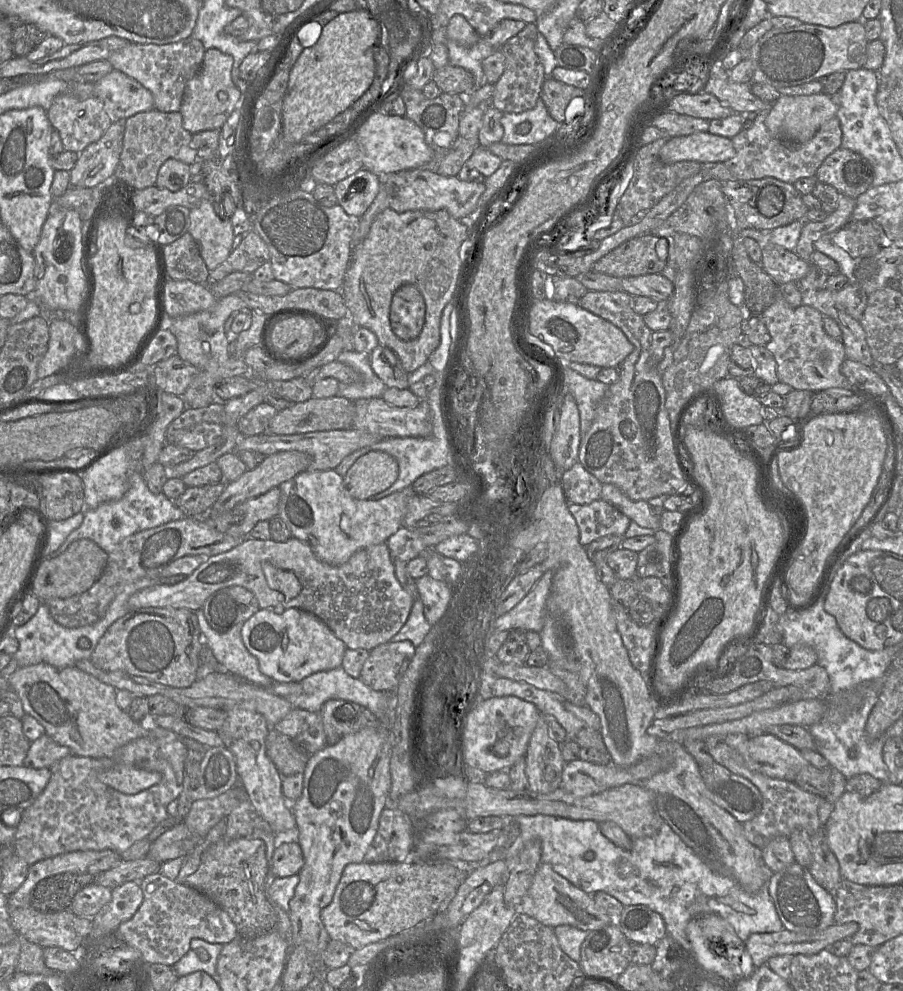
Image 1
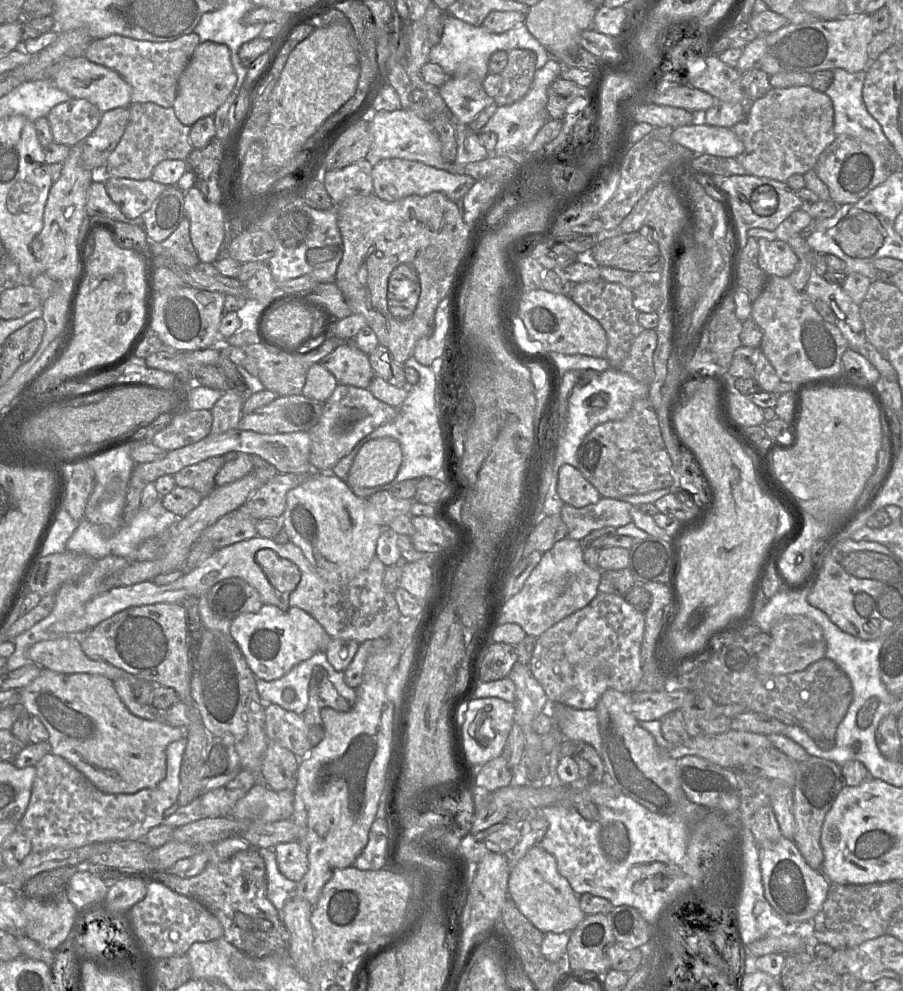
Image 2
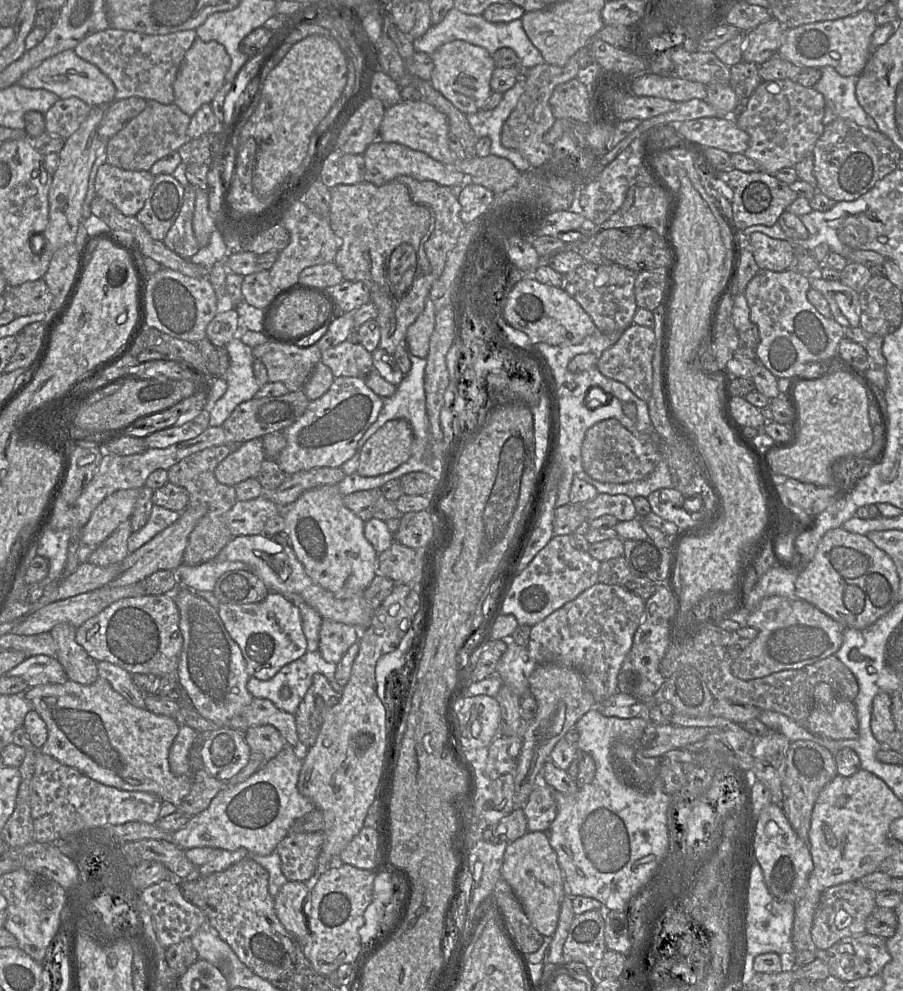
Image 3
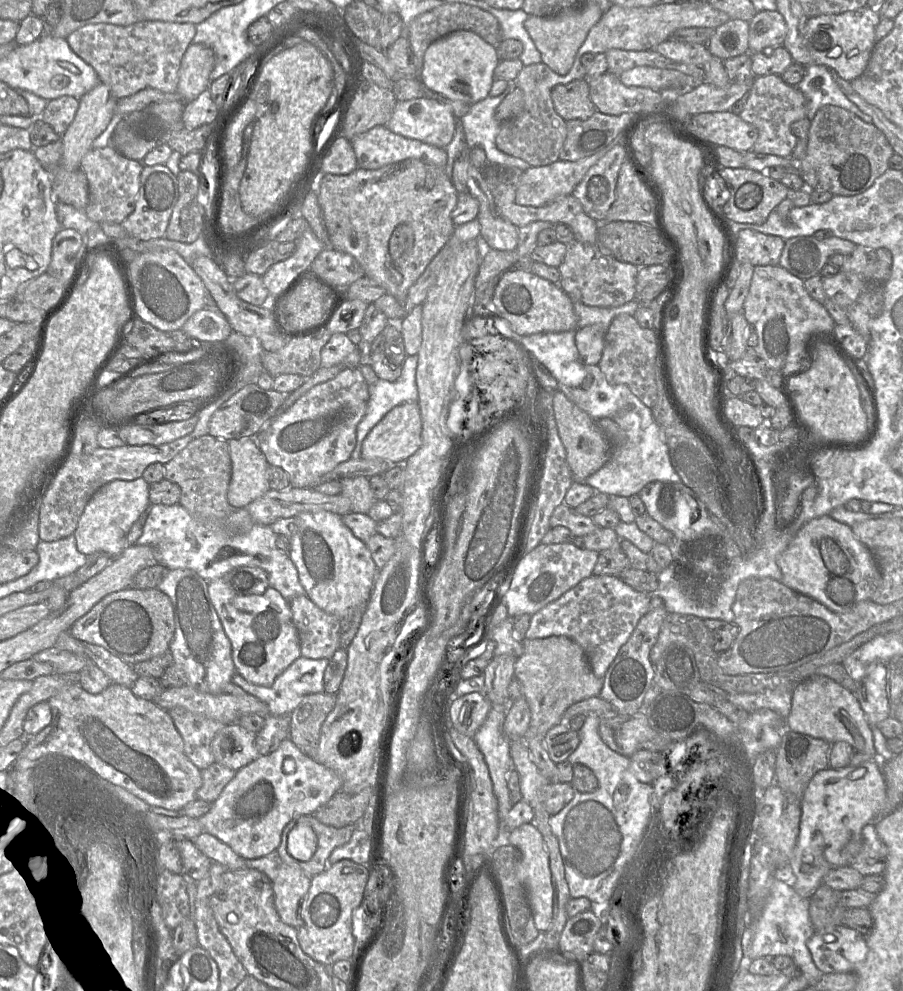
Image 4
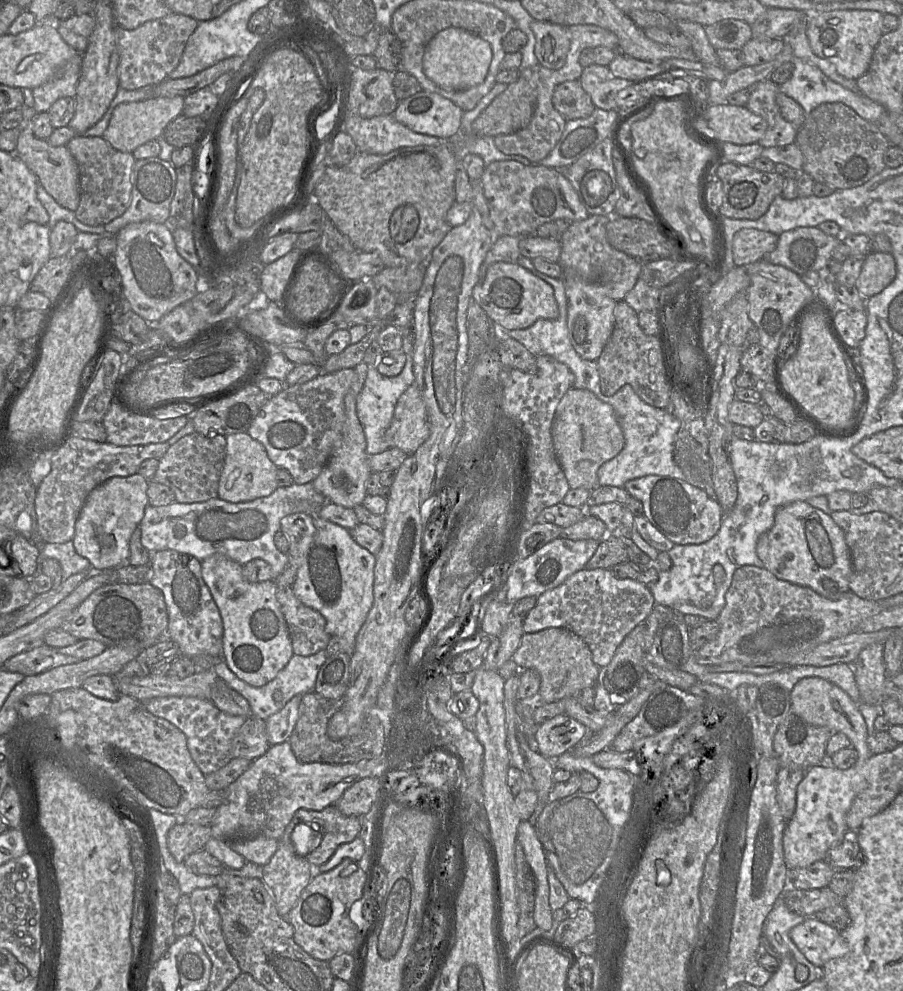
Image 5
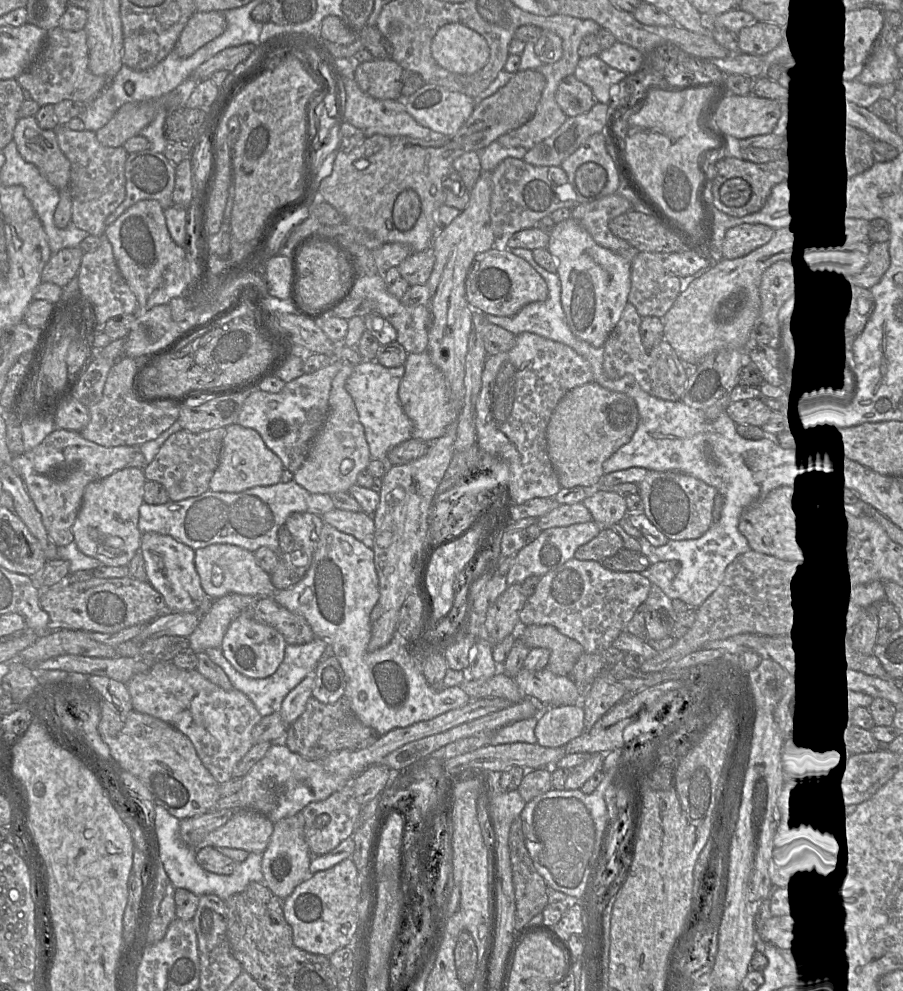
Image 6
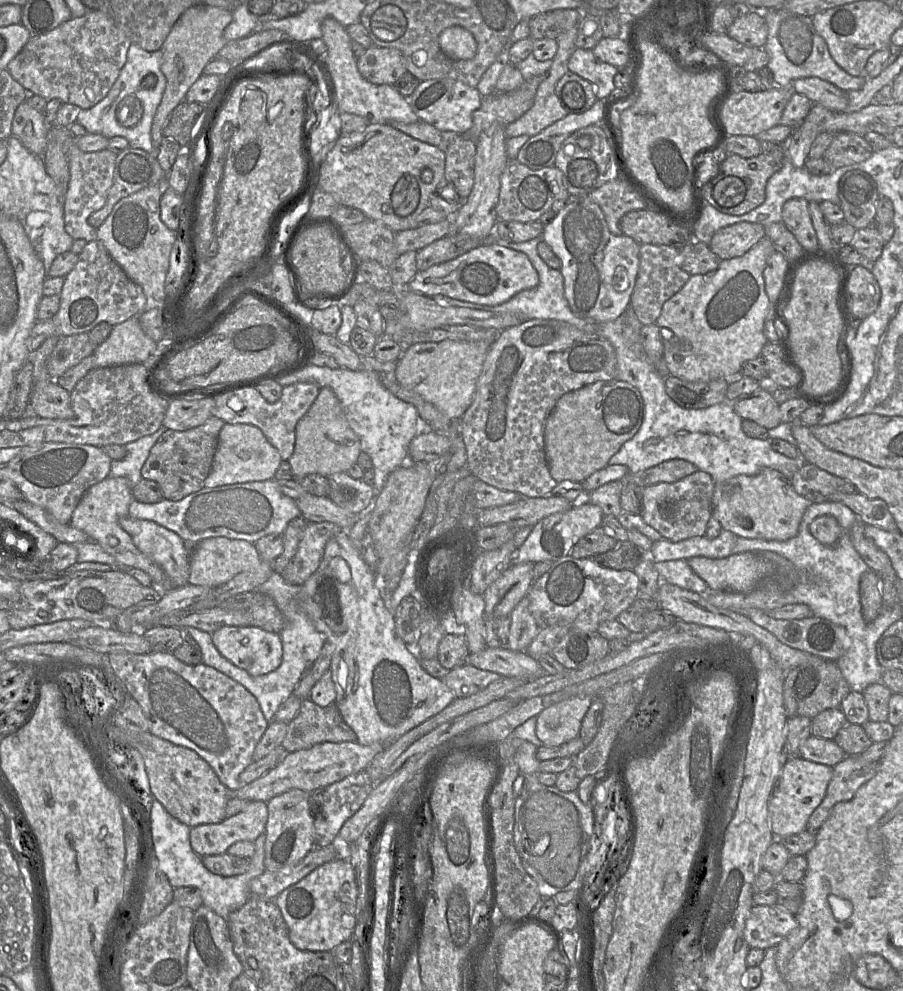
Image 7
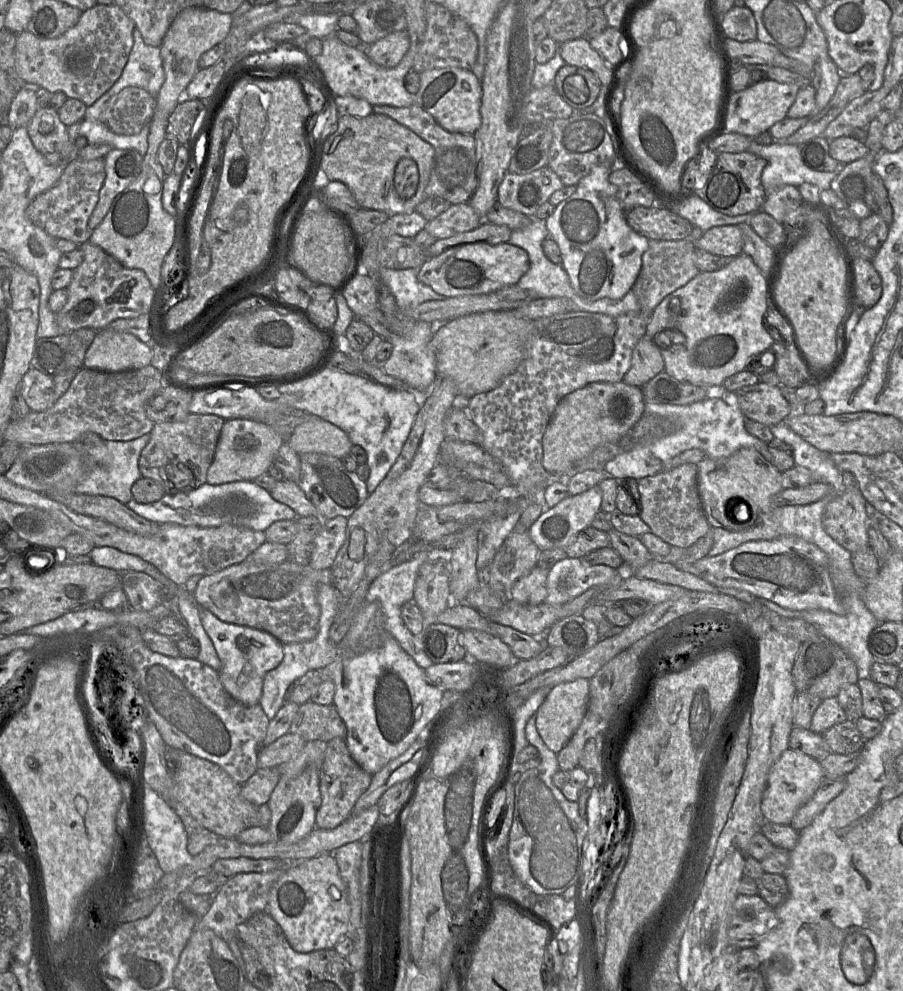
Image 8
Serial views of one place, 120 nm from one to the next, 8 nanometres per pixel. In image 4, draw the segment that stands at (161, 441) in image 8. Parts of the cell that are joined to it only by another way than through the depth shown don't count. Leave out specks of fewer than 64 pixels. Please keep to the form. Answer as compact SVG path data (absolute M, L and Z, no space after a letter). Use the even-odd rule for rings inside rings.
M210 434L192 440L165 465L164 479L179 485L179 504L197 520L221 520L235 509L227 500L232 475L228 441Z

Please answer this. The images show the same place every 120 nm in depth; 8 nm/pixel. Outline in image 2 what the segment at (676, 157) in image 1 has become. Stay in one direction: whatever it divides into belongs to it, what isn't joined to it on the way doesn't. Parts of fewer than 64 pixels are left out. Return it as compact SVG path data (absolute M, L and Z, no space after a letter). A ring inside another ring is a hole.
M706 123L673 128L671 138L695 154L735 158L744 150L743 142L731 128Z

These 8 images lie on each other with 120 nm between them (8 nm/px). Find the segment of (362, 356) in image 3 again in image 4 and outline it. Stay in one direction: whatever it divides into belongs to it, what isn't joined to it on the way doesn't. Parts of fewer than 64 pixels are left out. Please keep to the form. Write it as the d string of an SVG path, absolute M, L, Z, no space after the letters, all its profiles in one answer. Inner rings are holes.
M345 333L332 334L327 344L321 350L321 367L343 365L359 368L363 363L369 362L364 362L361 358L360 352L358 351L357 345L351 342Z

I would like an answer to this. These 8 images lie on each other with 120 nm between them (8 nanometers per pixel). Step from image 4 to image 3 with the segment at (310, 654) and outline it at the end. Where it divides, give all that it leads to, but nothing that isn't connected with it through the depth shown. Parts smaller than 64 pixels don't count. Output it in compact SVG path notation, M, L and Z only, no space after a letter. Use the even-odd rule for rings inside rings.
M323 619L318 652L326 662L338 664L350 646L359 639L360 631L353 626Z

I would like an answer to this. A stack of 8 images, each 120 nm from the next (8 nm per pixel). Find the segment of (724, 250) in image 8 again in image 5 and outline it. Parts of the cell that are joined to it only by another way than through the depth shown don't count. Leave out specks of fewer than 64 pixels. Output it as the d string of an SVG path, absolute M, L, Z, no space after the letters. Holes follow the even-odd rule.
M743 228L734 234L732 242L733 261L736 266L748 266L764 259L772 252L779 235L758 229Z

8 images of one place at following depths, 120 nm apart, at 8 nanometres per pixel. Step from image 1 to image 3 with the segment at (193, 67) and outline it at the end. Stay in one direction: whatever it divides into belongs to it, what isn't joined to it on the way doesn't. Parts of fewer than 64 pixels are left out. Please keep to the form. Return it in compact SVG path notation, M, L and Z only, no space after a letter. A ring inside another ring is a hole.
M110 27L86 37L73 50L77 56L98 67L113 82L115 100L140 97L167 105L174 102L173 85L177 71L196 37L194 29L148 35Z

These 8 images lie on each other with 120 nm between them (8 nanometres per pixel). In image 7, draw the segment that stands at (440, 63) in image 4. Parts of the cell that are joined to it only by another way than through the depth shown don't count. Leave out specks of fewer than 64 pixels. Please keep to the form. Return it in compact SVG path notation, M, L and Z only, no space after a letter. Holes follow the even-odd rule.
M451 26L439 35L441 51L454 60L468 60L476 55L477 42L471 32L461 26Z

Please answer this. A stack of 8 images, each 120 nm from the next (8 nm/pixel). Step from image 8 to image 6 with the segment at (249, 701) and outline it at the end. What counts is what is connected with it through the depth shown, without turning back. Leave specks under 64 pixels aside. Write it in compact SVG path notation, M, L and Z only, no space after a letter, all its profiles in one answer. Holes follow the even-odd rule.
M241 612L230 623L224 634L221 649L223 656L241 674L254 679L271 676L283 661L287 643L274 627L255 620L250 612Z

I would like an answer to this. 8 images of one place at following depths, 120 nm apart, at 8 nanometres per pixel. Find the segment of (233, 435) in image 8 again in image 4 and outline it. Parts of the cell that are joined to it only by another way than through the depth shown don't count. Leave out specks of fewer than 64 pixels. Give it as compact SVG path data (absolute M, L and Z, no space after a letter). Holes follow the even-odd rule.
M241 437L228 441L232 475L227 500L234 509L248 504L270 490L267 480L268 462L255 437Z

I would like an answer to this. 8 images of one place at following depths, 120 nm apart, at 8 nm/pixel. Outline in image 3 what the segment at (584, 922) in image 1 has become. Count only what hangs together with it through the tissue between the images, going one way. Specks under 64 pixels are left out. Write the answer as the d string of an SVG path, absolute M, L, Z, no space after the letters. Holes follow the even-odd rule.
M527 831L520 838L507 844L501 878L512 888L531 925L542 936L552 936L558 923L560 903L565 895L565 881L556 852L549 844L546 832Z

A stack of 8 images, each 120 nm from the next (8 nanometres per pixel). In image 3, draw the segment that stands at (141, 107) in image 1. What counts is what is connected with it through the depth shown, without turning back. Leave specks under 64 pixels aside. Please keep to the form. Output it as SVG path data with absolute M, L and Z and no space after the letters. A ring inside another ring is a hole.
M73 49L44 60L38 67L26 72L17 84L28 89L45 89L59 99L77 97L91 107L107 106L115 100L113 82L98 67L77 56Z

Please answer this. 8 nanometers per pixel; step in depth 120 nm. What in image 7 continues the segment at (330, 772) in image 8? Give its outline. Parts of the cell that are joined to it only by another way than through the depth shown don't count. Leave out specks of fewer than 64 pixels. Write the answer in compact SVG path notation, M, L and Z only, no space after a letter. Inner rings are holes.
M365 770L311 792L309 808L314 818L314 842L321 847L331 845L343 824L361 808L372 790L373 783Z

